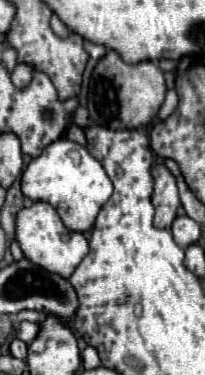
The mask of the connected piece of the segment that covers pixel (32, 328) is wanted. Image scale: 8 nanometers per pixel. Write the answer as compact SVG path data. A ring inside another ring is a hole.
M22 321L18 327L16 327L16 337L26 341L26 343L32 343L40 333L40 323L32 323L32 321Z

